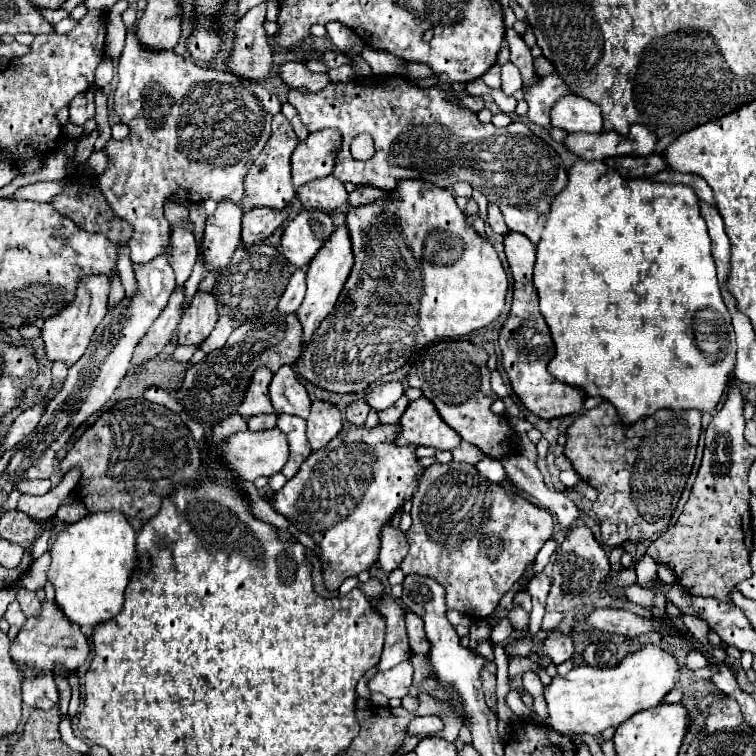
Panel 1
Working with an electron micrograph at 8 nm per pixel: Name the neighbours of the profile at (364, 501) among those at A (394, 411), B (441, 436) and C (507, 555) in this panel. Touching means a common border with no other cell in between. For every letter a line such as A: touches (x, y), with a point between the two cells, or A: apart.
A: touches (389, 423)
B: touches (395, 436)
C: touches (416, 484)

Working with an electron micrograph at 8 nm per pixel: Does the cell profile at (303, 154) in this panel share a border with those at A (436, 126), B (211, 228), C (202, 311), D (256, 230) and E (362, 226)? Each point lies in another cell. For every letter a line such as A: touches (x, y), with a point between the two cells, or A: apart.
A: touches (339, 146)
B: apart
C: apart
D: apart
E: apart

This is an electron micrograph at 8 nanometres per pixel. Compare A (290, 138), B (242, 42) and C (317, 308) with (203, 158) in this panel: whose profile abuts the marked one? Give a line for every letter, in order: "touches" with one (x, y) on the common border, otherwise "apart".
A: touches (248, 169)
B: touches (244, 77)
C: apart

